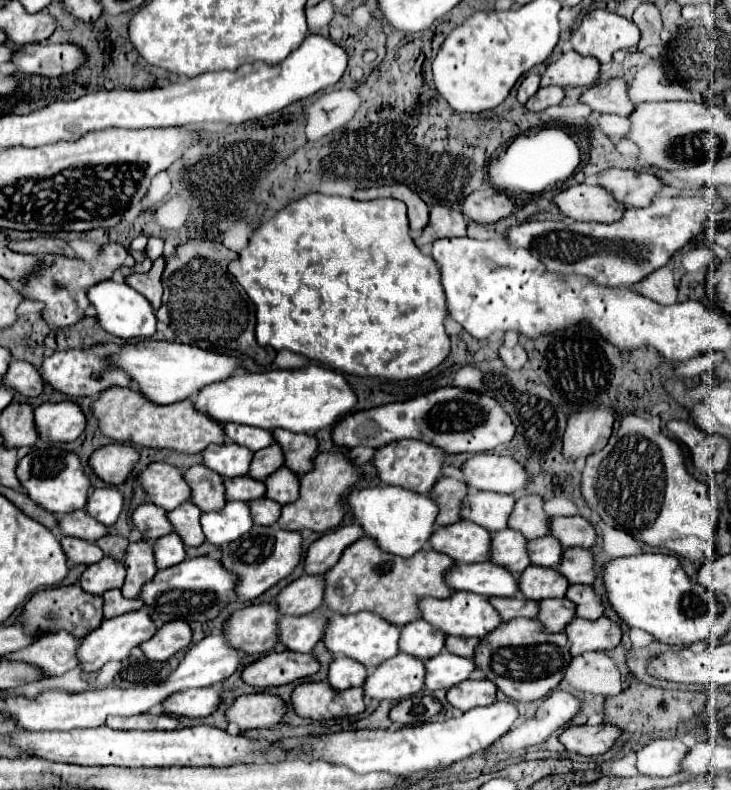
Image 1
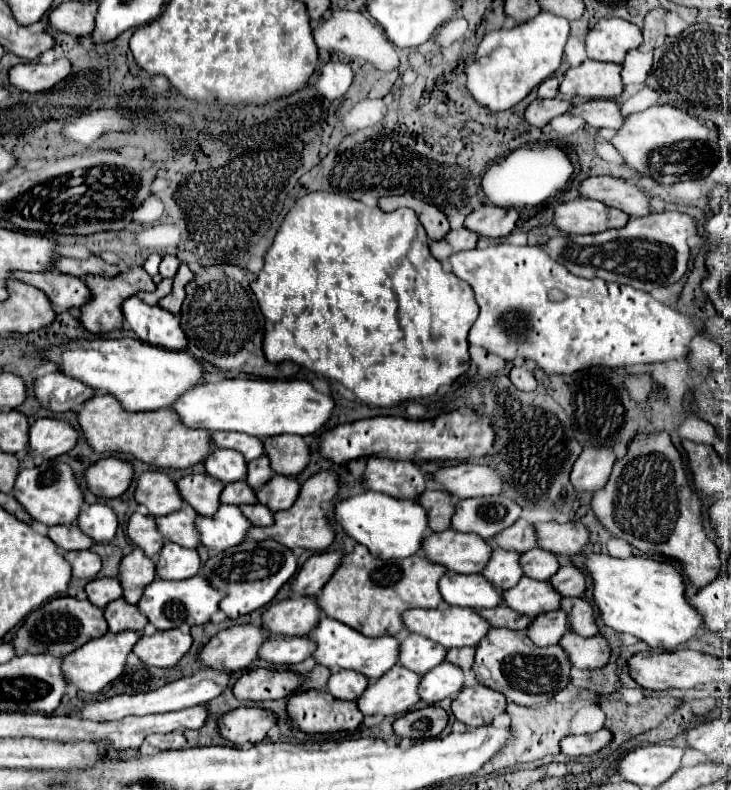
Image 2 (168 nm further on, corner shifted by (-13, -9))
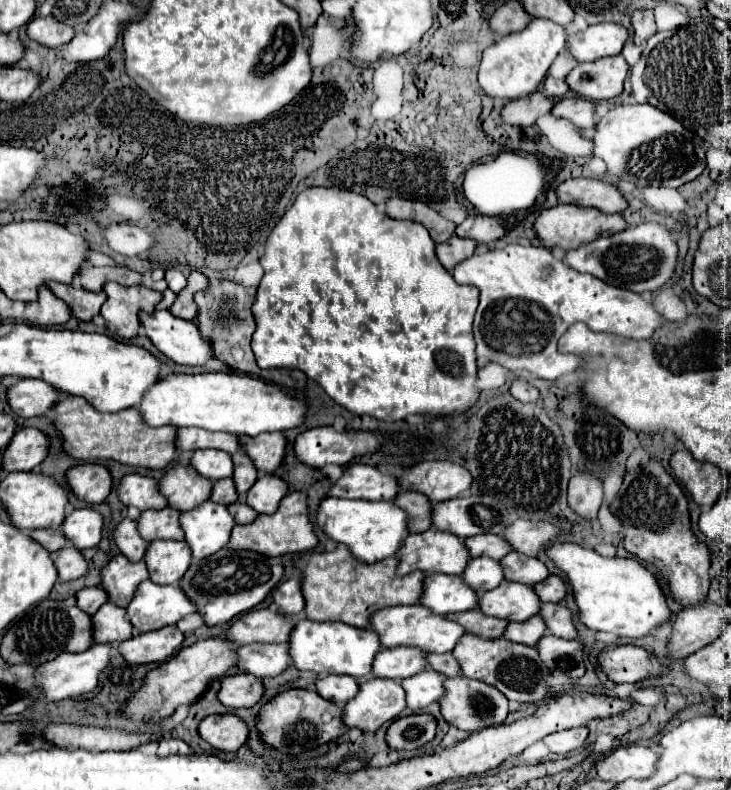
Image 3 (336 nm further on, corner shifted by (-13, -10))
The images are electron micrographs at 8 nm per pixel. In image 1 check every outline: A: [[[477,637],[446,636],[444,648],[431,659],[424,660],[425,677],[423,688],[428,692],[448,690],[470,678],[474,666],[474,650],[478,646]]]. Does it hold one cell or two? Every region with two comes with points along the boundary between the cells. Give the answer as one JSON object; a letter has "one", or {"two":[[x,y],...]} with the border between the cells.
{"A":{"two":[[444,650],[458,655],[472,658]]}}

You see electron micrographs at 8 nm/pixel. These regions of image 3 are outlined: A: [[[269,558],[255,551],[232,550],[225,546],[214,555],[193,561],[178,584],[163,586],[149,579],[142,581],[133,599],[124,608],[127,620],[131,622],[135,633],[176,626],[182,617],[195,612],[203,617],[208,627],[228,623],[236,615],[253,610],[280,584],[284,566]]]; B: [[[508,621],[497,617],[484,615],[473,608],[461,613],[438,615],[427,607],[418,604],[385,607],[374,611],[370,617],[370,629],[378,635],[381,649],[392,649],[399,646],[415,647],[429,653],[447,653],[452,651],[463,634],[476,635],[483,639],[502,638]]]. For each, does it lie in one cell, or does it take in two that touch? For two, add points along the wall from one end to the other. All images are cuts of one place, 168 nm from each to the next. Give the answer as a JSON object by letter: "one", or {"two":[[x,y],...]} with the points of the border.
{"A":{"two":[[177,585],[194,605],[196,611]]},"B":{"two":[[446,615],[449,619],[456,622],[465,633]]}}

